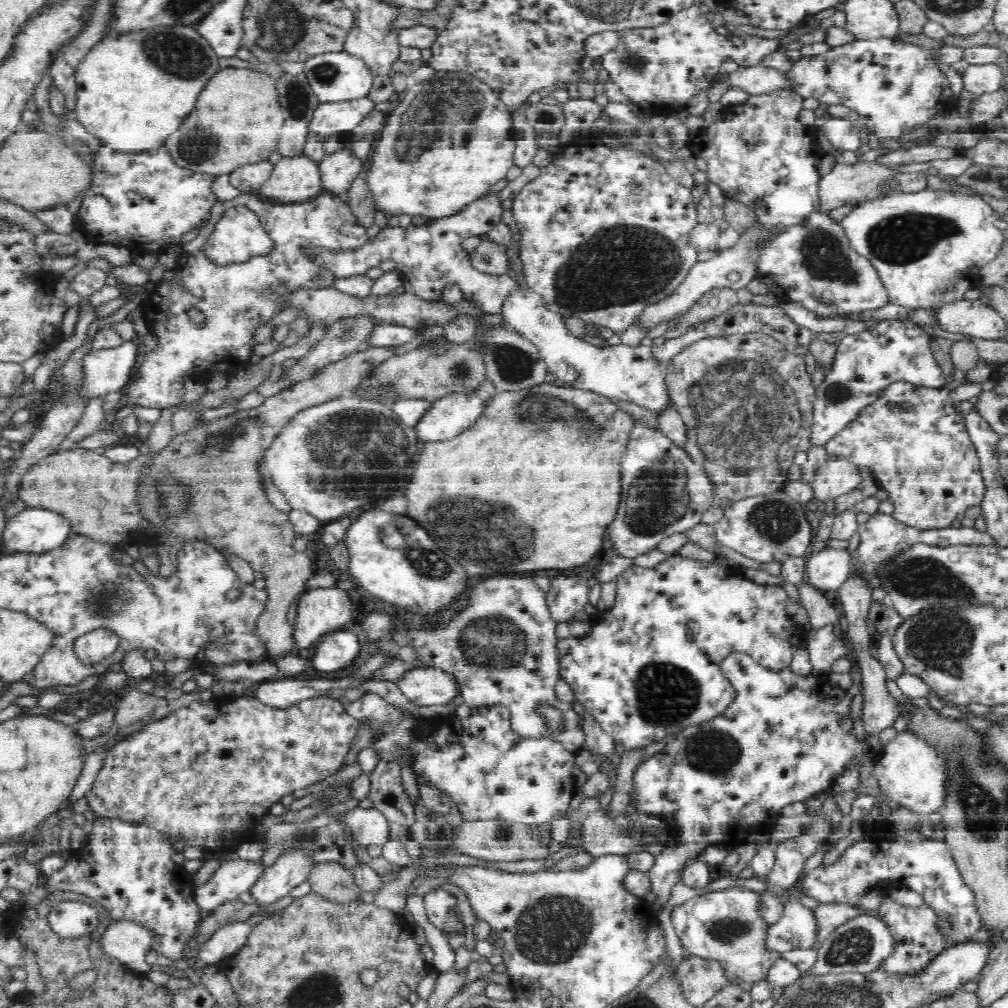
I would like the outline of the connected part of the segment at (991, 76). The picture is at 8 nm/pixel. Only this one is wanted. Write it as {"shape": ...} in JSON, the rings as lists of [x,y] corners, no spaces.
{"shape":[[[997,64],[970,65],[962,74],[963,90],[974,99],[978,99],[982,94],[994,94],[1001,87],[1001,73],[1002,70]]]}

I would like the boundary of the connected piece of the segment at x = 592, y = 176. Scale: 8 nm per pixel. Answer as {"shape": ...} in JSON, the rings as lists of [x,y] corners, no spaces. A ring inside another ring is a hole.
{"shape":[[[561,145],[552,153],[553,162],[542,169],[540,174],[528,182],[513,198],[514,204],[512,218],[516,222],[516,230],[520,238],[520,261],[522,262],[524,278],[528,289],[543,298],[543,308],[548,312],[554,312],[564,318],[580,318],[586,324],[593,322],[598,328],[607,333],[626,330],[631,322],[648,306],[658,304],[664,298],[674,294],[686,276],[698,264],[699,252],[689,243],[690,232],[698,225],[697,206],[690,189],[680,185],[664,170],[664,160],[656,162],[652,158],[646,158],[636,150],[618,150],[612,152],[604,146],[594,148],[581,147],[576,150],[572,147]]]}

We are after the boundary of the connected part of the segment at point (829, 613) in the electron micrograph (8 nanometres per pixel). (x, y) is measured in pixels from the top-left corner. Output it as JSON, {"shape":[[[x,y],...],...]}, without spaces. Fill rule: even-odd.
{"shape":[[[805,578],[800,584],[796,584],[800,603],[808,611],[813,630],[822,630],[824,626],[832,626],[839,620],[838,612],[834,610],[825,592],[810,584]]]}

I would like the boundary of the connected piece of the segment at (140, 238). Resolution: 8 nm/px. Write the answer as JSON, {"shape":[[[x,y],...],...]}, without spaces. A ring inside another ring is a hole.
{"shape":[[[101,144],[91,155],[96,176],[79,208],[80,217],[88,230],[88,240],[124,247],[133,253],[141,251],[142,254],[180,246],[186,234],[198,232],[208,224],[212,208],[218,204],[218,195],[214,191],[214,184],[218,180],[216,175],[195,173],[178,166],[164,146],[137,153],[122,153]]]}

